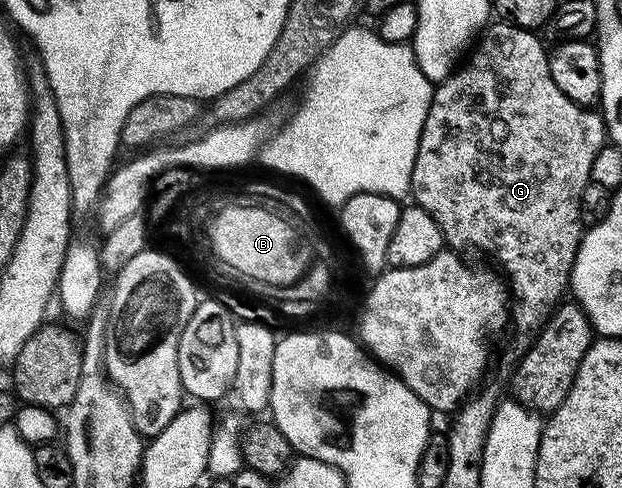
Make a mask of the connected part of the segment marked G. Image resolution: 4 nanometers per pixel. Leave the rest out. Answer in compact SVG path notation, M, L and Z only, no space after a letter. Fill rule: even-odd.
M491 23L486 26L485 32L474 46L475 54L471 58L470 56L466 58L467 66L463 65L442 84L434 86L431 106L425 115L425 123L417 147L417 159L413 163L410 196L414 204L429 211L429 215L433 215L433 219L443 228L444 238L452 246L472 245L473 248L484 249L487 253L495 253L499 249L499 261L504 269L502 272L509 278L509 289L514 300L516 297L527 309L543 309L546 305L554 306L564 296L562 293L565 293L571 280L575 253L579 249L579 243L583 240L585 232L585 224L583 225L582 221L583 192L586 191L587 185L592 184L593 159L597 159L597 155L605 144L605 126L602 112L579 105L573 99L567 98L565 92L557 87L550 75L548 50L543 50L543 45L535 38L538 36L534 32L517 31L514 25L506 23L498 24Z

